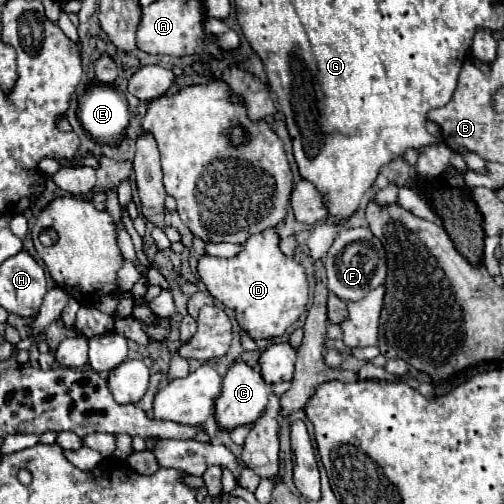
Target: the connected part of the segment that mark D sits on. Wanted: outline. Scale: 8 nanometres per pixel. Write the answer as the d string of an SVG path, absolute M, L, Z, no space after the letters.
M265 229L263 233L249 237L241 245L237 257L219 259L203 255L197 263L199 279L205 283L207 291L227 309L235 311L237 323L249 331L253 339L281 337L307 307L309 285L305 267L287 257L279 249L279 241L281 237L275 229Z

